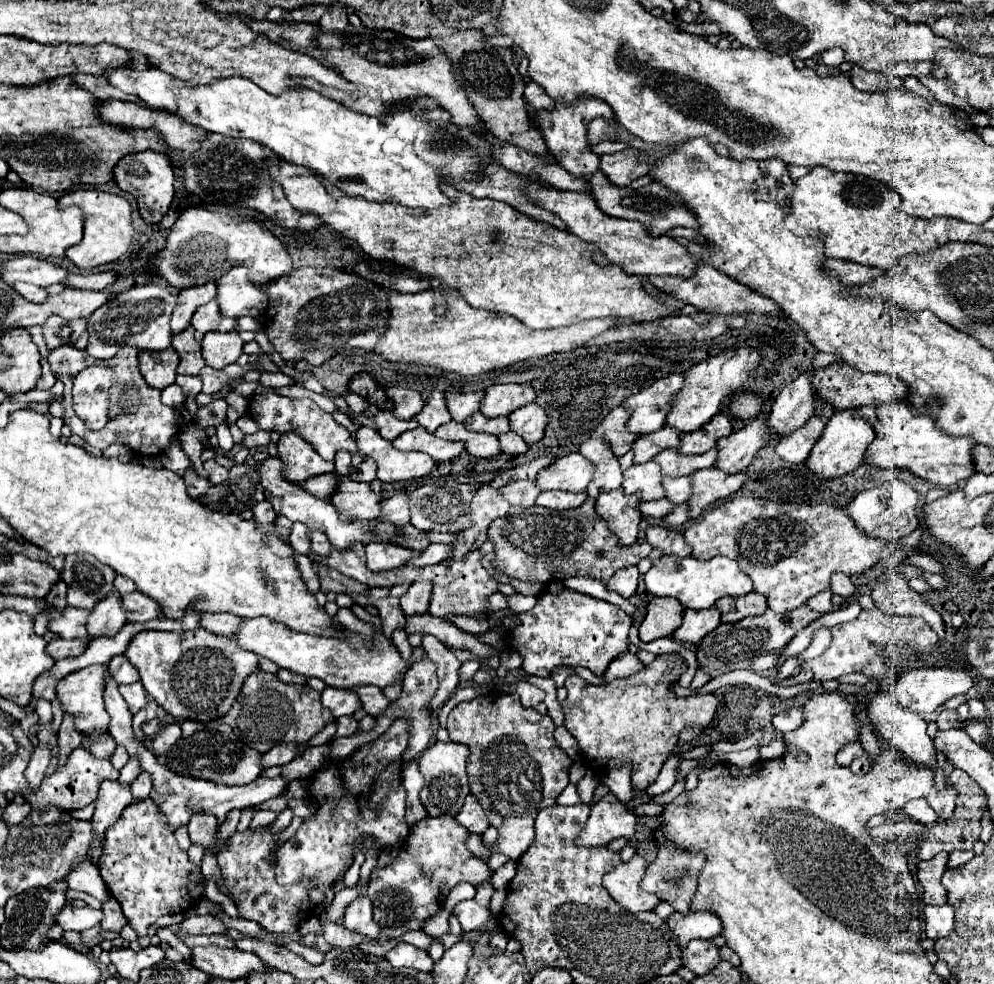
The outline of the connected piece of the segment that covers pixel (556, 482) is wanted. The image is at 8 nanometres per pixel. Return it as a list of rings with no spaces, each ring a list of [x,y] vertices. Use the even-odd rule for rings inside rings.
[[[572,452],[560,456],[550,464],[550,468],[542,468],[538,472],[536,484],[544,490],[568,490],[568,492],[584,492],[594,476],[594,464],[588,462],[580,452]]]

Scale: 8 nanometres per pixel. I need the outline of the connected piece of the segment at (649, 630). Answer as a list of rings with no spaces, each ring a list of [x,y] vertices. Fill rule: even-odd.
[[[654,596],[648,602],[646,620],[640,624],[640,640],[652,642],[656,638],[672,636],[672,632],[682,624],[684,606],[676,598]]]

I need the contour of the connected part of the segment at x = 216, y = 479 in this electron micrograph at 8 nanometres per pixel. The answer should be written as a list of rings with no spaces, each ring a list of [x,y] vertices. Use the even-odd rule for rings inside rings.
[[[206,460],[204,470],[208,472],[210,484],[222,484],[222,482],[228,480],[228,470],[224,466],[220,466],[218,462],[214,462],[214,460]]]

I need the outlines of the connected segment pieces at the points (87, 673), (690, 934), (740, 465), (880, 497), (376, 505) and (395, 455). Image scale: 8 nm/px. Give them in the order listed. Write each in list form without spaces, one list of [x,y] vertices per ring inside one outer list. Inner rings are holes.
[[[88,666],[64,676],[56,686],[62,712],[74,716],[78,732],[106,732],[110,716],[104,708],[106,666]]]
[[[674,912],[666,920],[666,924],[676,934],[680,948],[686,948],[686,944],[696,938],[702,938],[702,940],[714,938],[722,930],[722,922],[712,912],[688,912],[688,914]]]
[[[750,420],[738,432],[718,440],[718,460],[716,468],[722,468],[728,474],[738,474],[748,468],[756,452],[774,438],[764,420]]]
[[[890,480],[878,488],[860,492],[844,512],[850,516],[856,528],[860,528],[860,532],[866,532],[866,536],[884,540],[888,544],[898,544],[904,536],[908,536],[918,528],[916,502],[918,502],[918,492],[914,492],[902,480]]]
[[[338,476],[338,492],[334,492],[330,502],[346,516],[346,520],[372,520],[380,516],[382,500],[370,490],[370,484]]]
[[[366,426],[356,432],[358,452],[370,456],[378,464],[378,480],[382,482],[404,482],[426,476],[434,468],[434,460],[422,452],[400,452],[390,442]]]

